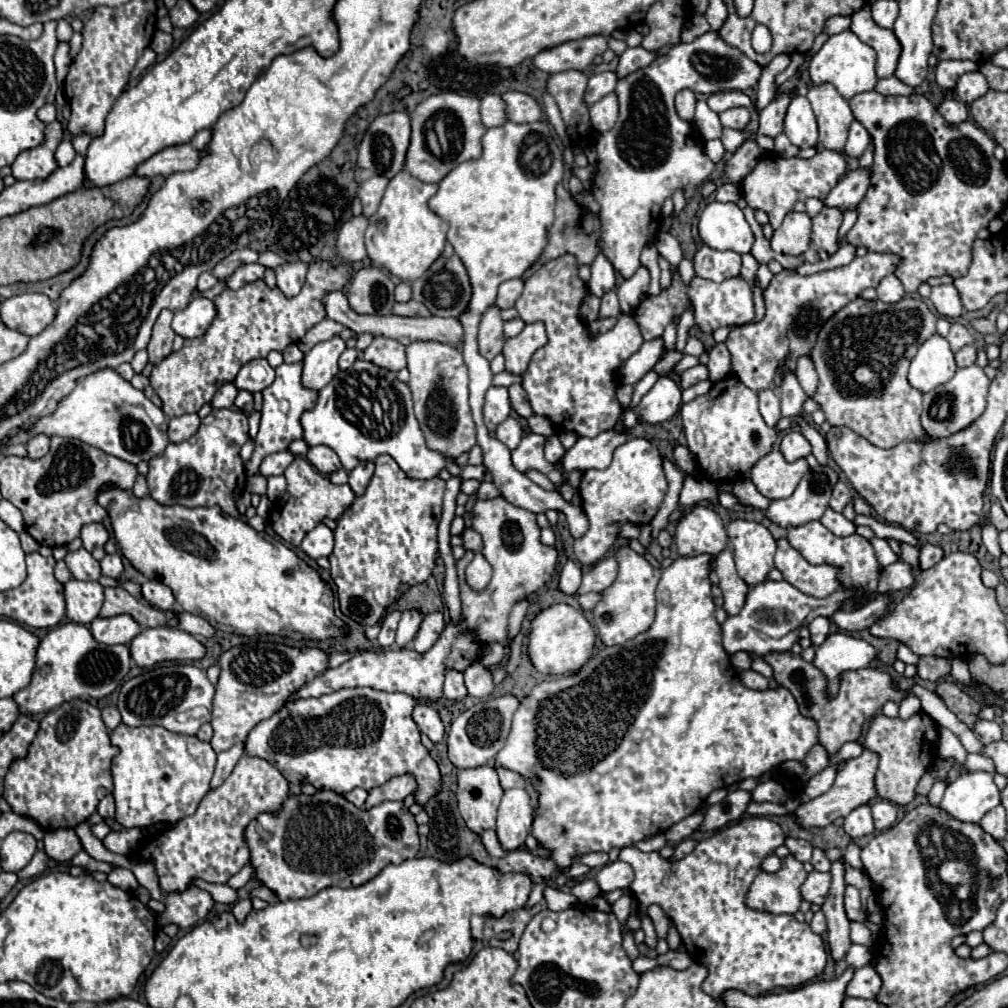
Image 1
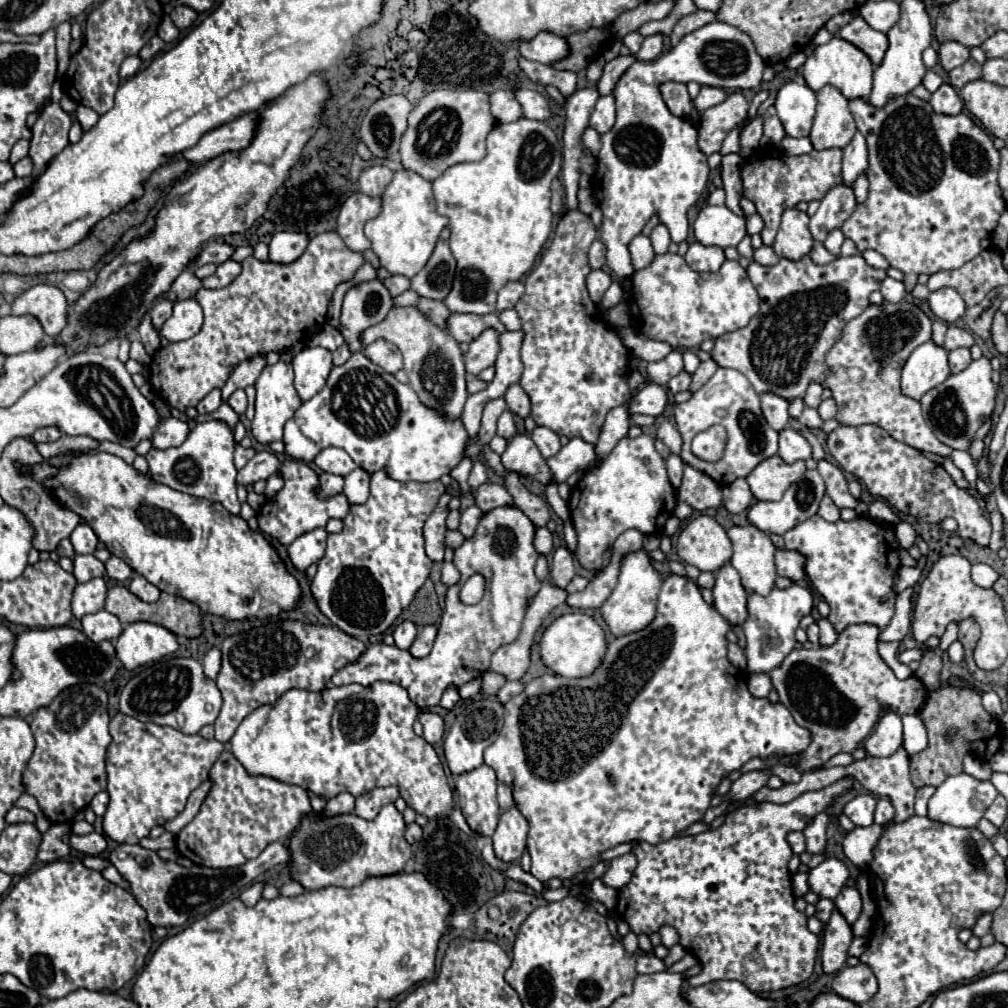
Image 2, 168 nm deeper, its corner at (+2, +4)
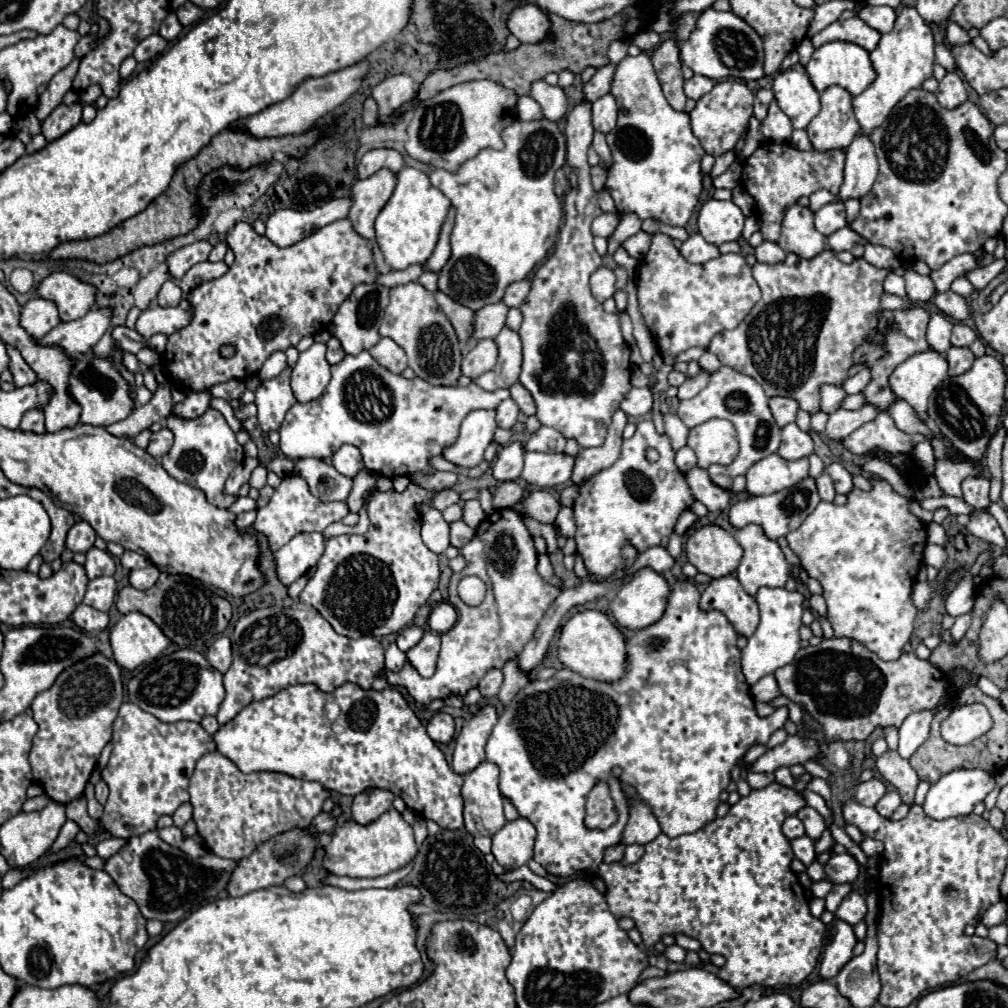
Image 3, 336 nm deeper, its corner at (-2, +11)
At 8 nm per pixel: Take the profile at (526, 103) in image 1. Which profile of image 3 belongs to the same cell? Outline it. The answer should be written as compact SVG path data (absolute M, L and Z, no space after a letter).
M538 80L532 86L530 96L542 106L544 118L548 118L552 122L558 122L568 110L568 100L566 100L564 90L560 86L550 86L544 80Z

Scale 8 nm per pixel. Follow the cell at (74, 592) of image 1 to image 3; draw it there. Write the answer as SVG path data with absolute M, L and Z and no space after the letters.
M100 576L88 582L86 588L86 596L84 596L84 604L108 612L110 606L114 604L114 596L116 596L116 582L110 576Z

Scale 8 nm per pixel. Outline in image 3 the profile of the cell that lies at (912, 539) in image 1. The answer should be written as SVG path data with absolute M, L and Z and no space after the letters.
M928 544L924 548L924 562L928 566L934 566L934 568L940 570L940 568L946 566L946 560L948 560L948 556L946 556L944 548L938 548L938 546L932 546L932 544Z

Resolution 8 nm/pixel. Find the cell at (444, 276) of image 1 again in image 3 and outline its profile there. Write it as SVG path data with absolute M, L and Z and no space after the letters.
M450 208L450 214L448 214L444 226L442 226L442 232L440 232L440 240L438 240L438 244L434 248L434 254L424 264L424 270L440 272L442 266L448 262L448 258L450 258L450 232L452 232L452 226L454 226L454 210Z

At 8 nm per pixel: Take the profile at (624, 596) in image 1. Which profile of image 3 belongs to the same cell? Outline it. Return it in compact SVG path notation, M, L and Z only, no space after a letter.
M652 568L640 570L628 584L624 584L610 604L616 622L630 630L640 630L656 620L666 610L670 586Z

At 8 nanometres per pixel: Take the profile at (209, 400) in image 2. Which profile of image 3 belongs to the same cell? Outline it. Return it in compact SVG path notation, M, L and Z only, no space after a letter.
M190 392L182 402L172 406L172 414L178 418L198 418L208 410L208 392Z

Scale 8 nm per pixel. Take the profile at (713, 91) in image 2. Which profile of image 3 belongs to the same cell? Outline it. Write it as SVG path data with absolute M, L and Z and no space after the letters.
M694 74L690 80L684 80L684 94L692 100L698 100L706 92L710 92L712 86L714 86L714 80L700 76L700 74Z

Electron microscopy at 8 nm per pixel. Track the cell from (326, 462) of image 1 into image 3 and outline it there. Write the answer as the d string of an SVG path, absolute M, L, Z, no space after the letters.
M344 444L338 452L334 452L332 456L332 466L348 476L348 478L354 478L362 468L364 468L364 462L362 462L362 456L360 456L360 450L356 446L350 446L350 444Z

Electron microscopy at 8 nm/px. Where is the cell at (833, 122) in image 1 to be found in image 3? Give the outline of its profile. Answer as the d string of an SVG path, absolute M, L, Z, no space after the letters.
M830 86L820 94L822 110L808 124L806 132L816 150L846 150L860 126L852 112L852 96L840 88Z

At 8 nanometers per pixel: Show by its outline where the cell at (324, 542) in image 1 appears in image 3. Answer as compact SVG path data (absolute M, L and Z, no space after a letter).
M318 532L298 534L286 546L282 546L276 554L276 576L284 586L290 586L294 580L304 576L308 568L318 564L324 552L324 538Z

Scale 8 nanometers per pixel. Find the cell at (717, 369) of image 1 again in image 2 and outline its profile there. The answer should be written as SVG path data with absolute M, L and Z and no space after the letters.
M708 359L708 361L702 361L700 363L700 367L696 369L696 373L692 375L692 385L690 385L690 391L698 391L712 375L714 375L714 371L718 369L718 365L716 365L716 361L714 359Z

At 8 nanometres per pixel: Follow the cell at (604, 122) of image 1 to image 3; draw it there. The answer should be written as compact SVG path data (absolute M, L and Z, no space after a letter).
M606 94L592 104L592 126L596 132L608 134L616 126L616 116L618 104L612 94Z

